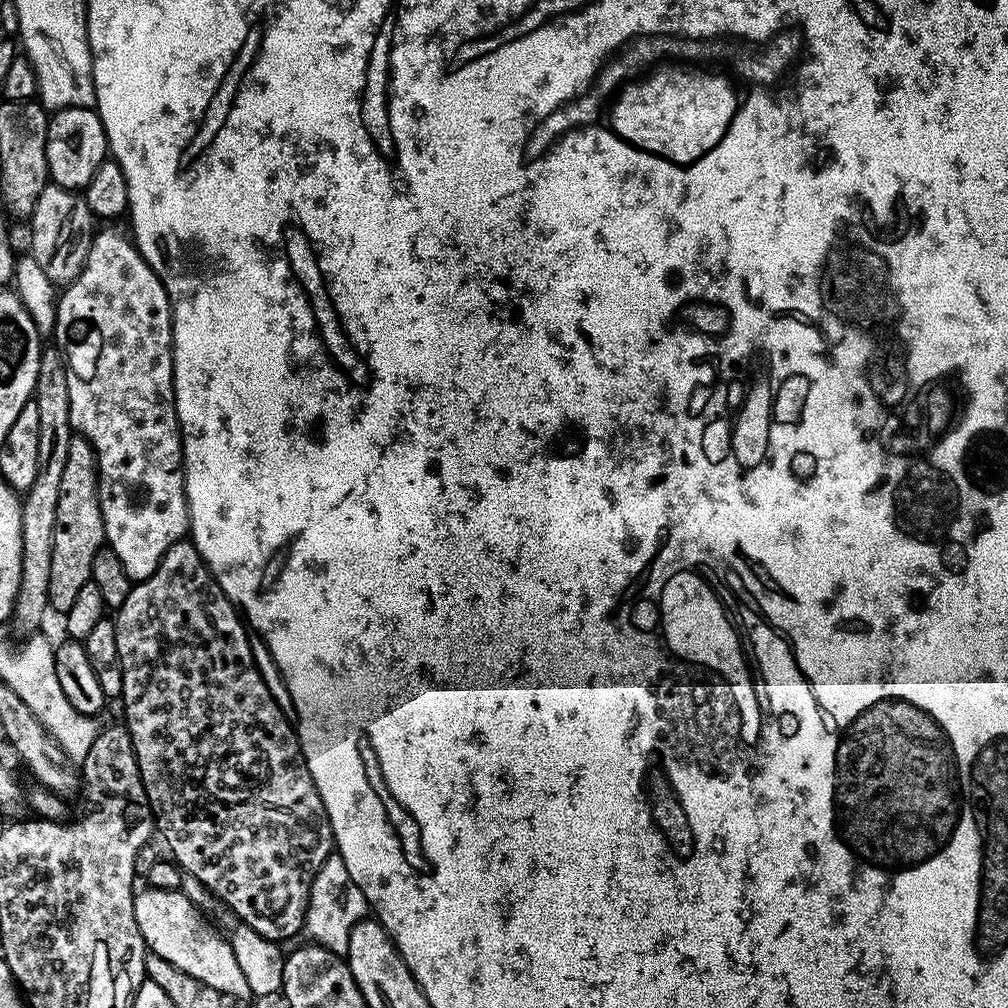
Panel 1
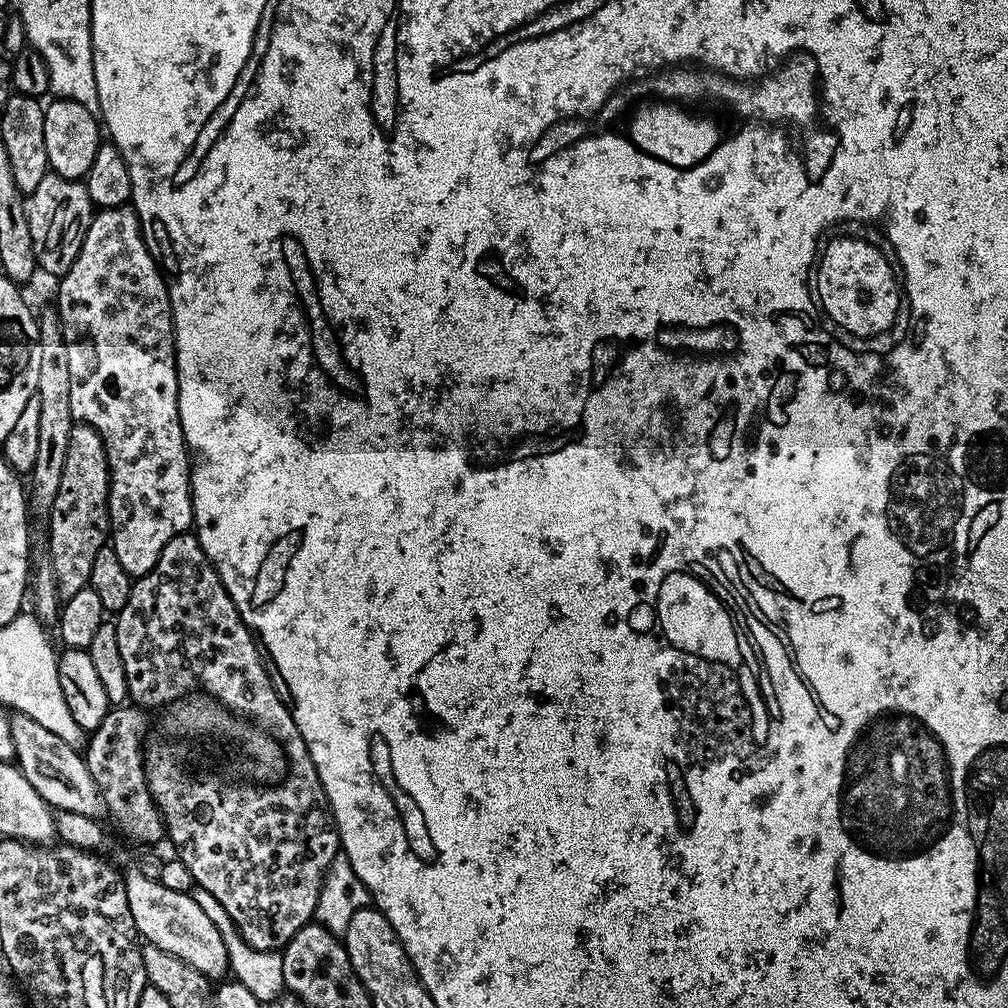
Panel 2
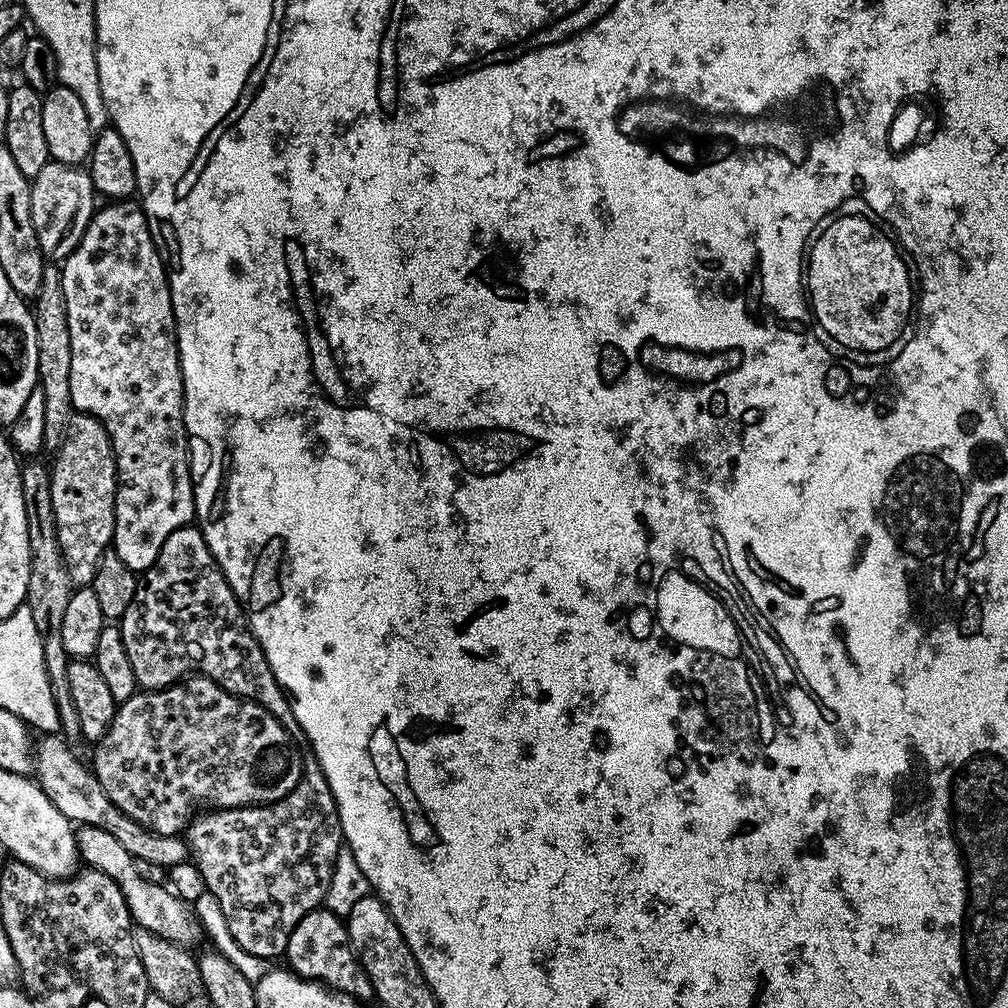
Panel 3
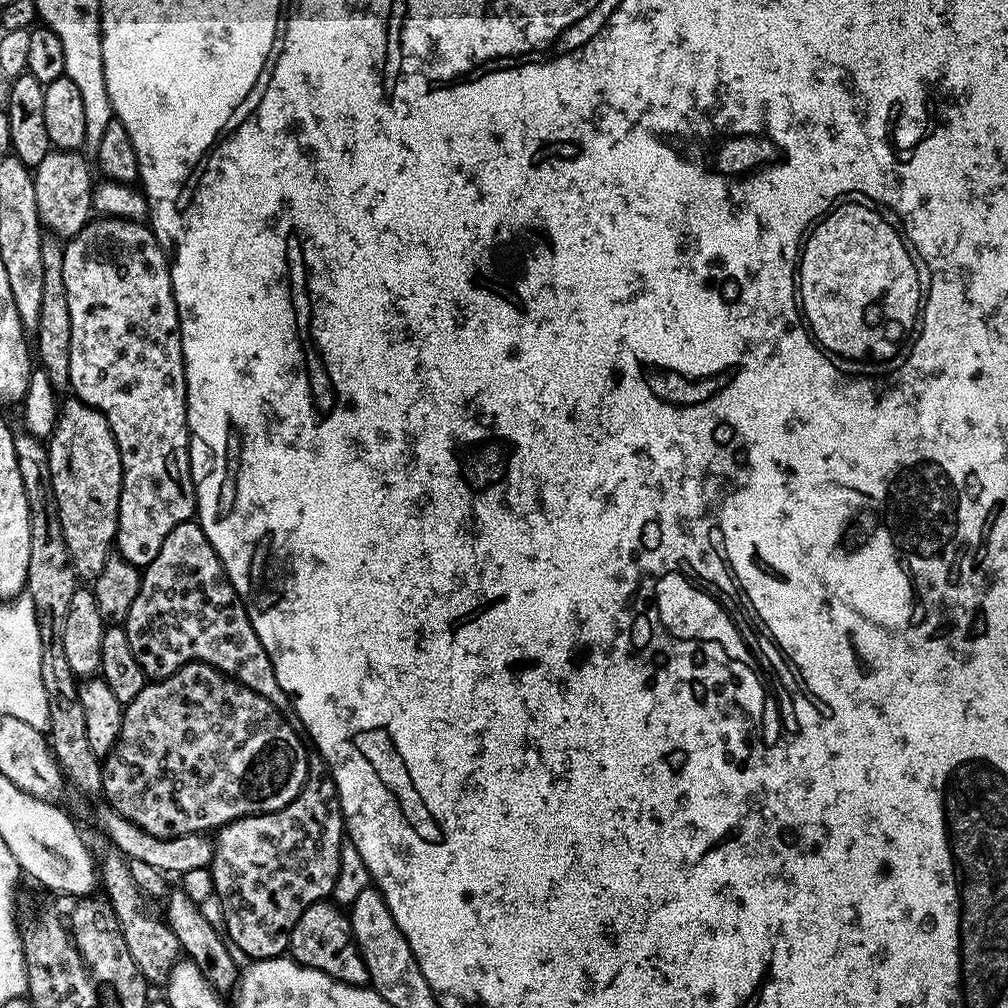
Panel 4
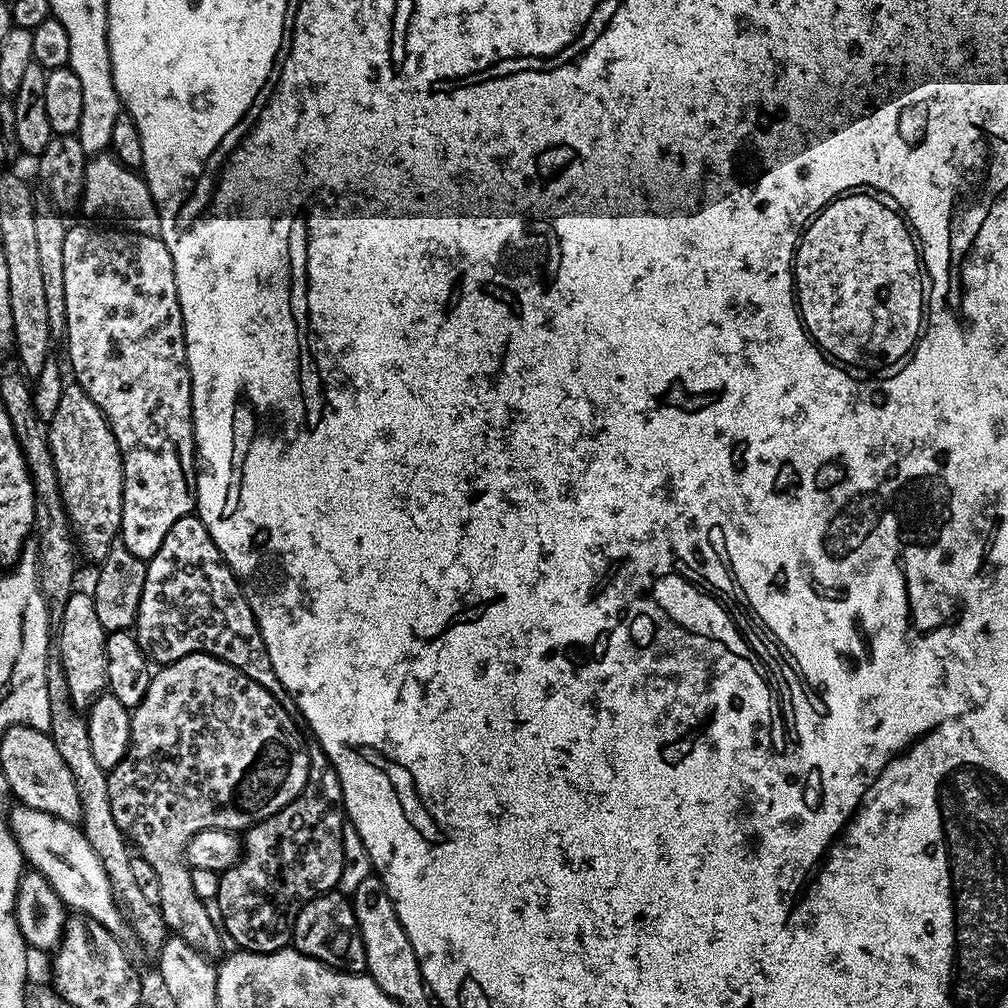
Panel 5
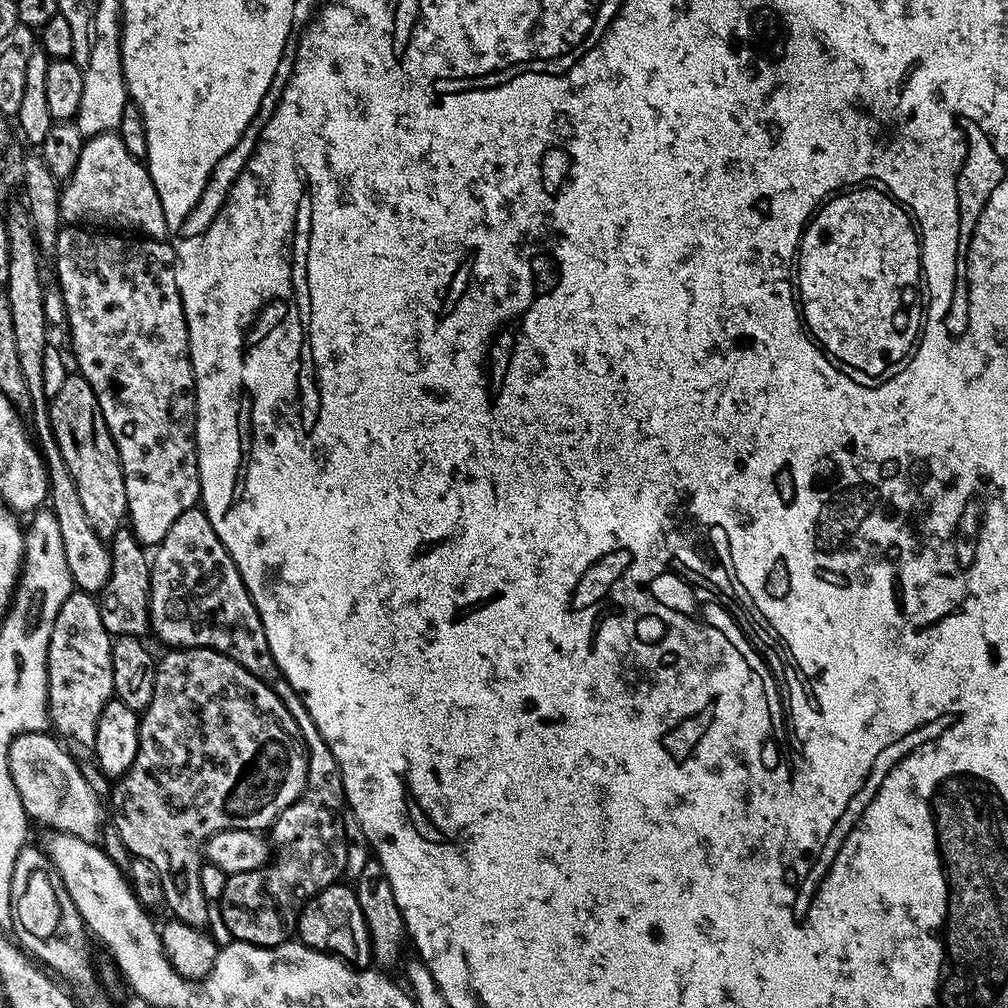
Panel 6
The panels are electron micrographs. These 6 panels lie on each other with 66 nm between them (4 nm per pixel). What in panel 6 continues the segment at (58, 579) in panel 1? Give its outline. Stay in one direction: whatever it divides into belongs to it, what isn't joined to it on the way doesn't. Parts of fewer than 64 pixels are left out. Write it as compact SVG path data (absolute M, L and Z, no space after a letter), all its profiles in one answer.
M69 374L66 382L62 382L58 394L51 397L48 405L47 423L78 488L79 501L90 526L103 541L111 541L128 515L126 486L116 443L106 426L98 398L84 376Z

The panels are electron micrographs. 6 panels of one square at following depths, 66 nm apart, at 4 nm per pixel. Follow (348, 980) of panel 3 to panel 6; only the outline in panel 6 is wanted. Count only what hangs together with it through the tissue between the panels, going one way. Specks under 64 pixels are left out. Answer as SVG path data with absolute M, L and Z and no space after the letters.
M337 882L326 886L317 896L308 900L308 905L300 911L300 921L296 924L295 935L299 943L336 956L353 968L367 969L373 963L372 939L362 918L362 906L358 906L355 887L348 882Z

